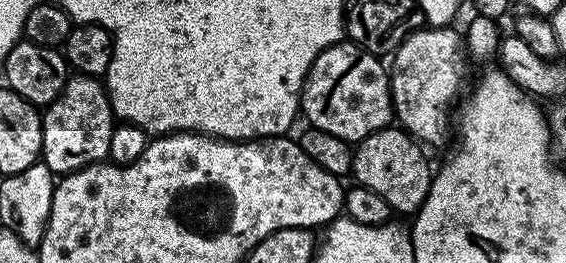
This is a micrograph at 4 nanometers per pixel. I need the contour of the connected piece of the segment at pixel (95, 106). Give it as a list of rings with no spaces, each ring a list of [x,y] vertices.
[[[76,73],[69,76],[67,83],[62,87],[56,101],[52,101],[43,110],[44,134],[42,135],[42,163],[50,167],[53,175],[73,173],[85,169],[88,165],[103,162],[110,151],[110,135],[114,128],[114,114],[109,90],[103,80],[88,77],[85,73]]]

